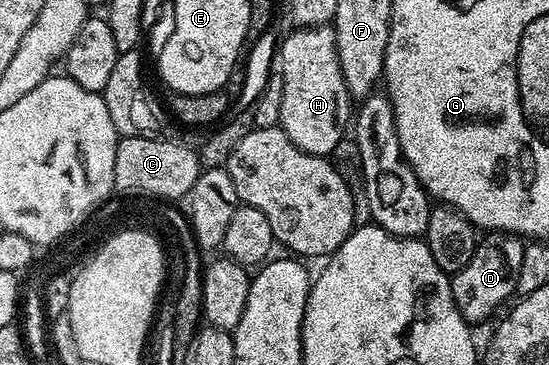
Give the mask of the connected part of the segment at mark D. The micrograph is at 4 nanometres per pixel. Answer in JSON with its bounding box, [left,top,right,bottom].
[451,232,524,326]

